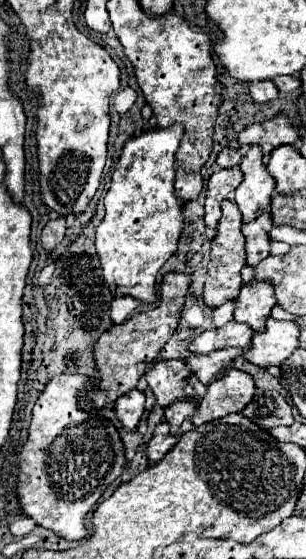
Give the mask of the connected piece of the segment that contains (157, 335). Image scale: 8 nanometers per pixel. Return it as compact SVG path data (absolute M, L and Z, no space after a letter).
M166 273L162 277L160 305L156 309L146 313L136 313L128 321L112 325L108 331L102 333L102 337L94 345L94 359L100 371L100 387L94 395L96 407L108 405L136 387L138 379L146 373L148 365L156 359L156 355L162 351L162 347L168 343L174 329L178 327L188 287L190 287L188 273Z

